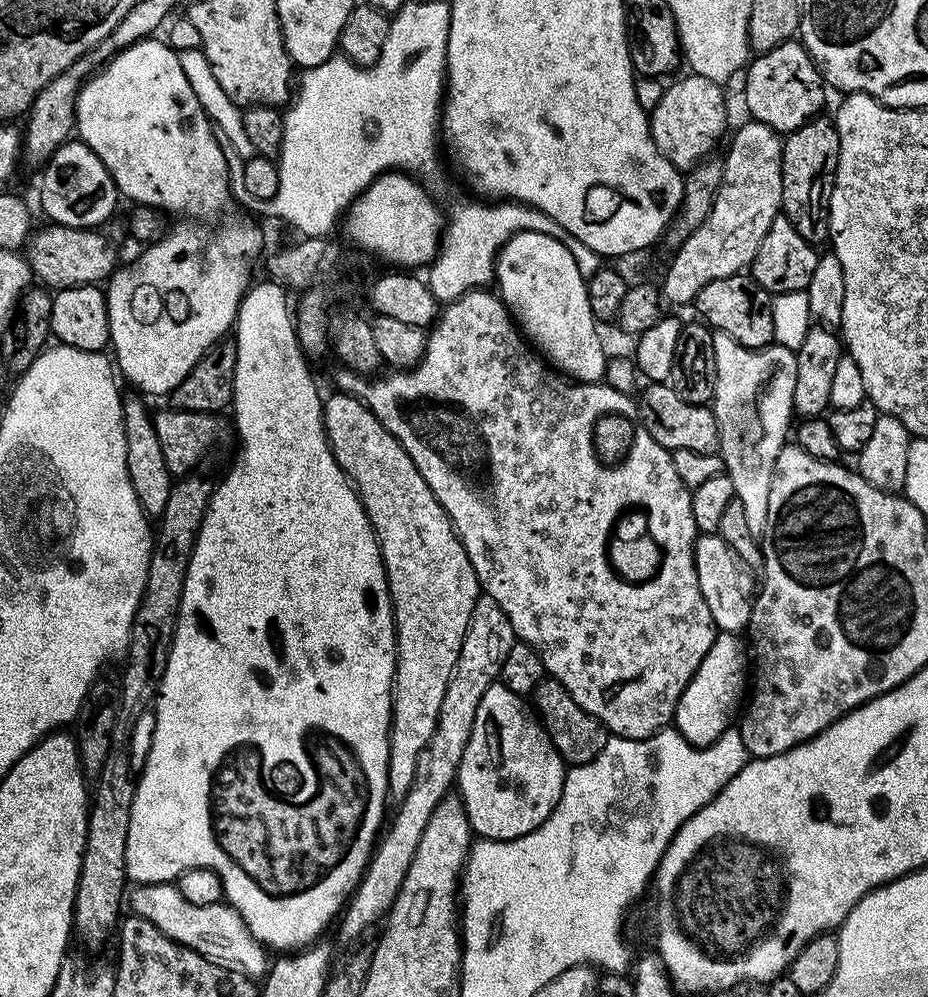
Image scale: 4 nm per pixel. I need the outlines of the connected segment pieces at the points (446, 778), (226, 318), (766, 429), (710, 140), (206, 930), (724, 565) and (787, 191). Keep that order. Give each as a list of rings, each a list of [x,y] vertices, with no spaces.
[[[480,595],[474,602],[474,610],[470,614],[458,662],[454,662],[450,682],[446,682],[442,710],[438,710],[438,722],[434,726],[434,734],[430,738],[426,754],[421,756],[418,762],[414,782],[399,801],[400,813],[393,818],[392,825],[391,820],[387,825],[371,860],[368,861],[364,877],[356,885],[355,892],[339,917],[340,929],[337,930],[336,936],[342,943],[348,944],[344,946],[355,945],[359,941],[356,940],[359,936],[366,935],[375,924],[376,928],[391,910],[391,904],[398,897],[398,890],[401,889],[402,880],[410,869],[415,847],[426,830],[430,816],[438,802],[453,791],[458,766],[466,750],[466,742],[470,742],[470,730],[474,730],[474,714],[478,714],[478,702],[482,702],[482,694],[486,694],[486,690],[490,690],[490,686],[497,683],[502,662],[506,662],[506,654],[510,654],[510,646],[515,643],[516,635],[510,626],[510,618],[502,614],[502,606],[498,606],[494,598]]]
[[[145,38],[138,41],[137,44],[131,44],[129,48],[124,48],[107,61],[95,75],[84,81],[84,87],[76,96],[75,131],[78,133],[79,139],[86,146],[90,146],[90,150],[94,150],[94,154],[98,154],[98,158],[102,158],[102,166],[106,166],[106,170],[111,174],[113,182],[116,183],[116,191],[121,197],[129,196],[132,199],[130,201],[137,205],[159,208],[165,214],[185,216],[185,220],[178,221],[176,225],[173,223],[160,240],[149,243],[143,249],[145,252],[141,256],[134,257],[129,264],[121,263],[106,284],[108,317],[110,318],[110,334],[112,335],[110,348],[111,351],[116,351],[116,364],[120,367],[121,372],[119,375],[121,377],[124,375],[133,384],[132,388],[141,393],[149,392],[152,396],[167,397],[176,389],[178,382],[182,382],[182,378],[186,378],[186,374],[190,374],[190,370],[194,370],[198,358],[202,358],[202,354],[206,354],[206,350],[213,348],[219,340],[225,339],[233,331],[238,306],[245,294],[248,293],[254,280],[252,260],[248,256],[256,256],[263,250],[264,236],[260,233],[259,226],[250,217],[236,212],[236,204],[232,201],[232,188],[228,185],[228,160],[224,157],[225,145],[207,113],[204,112],[202,103],[186,80],[185,71],[182,70],[180,53],[169,48],[163,39],[156,39]]]
[[[713,331],[712,341],[714,342],[714,370],[716,371],[716,381],[714,382],[714,394],[712,395],[710,404],[714,418],[718,422],[718,434],[720,435],[718,455],[720,459],[724,461],[724,472],[734,482],[736,500],[742,502],[742,515],[746,518],[746,530],[750,530],[752,536],[760,538],[768,531],[766,518],[770,514],[770,486],[774,478],[778,454],[786,447],[787,440],[784,439],[786,439],[787,436],[789,439],[790,429],[794,424],[792,403],[794,402],[794,378],[798,378],[798,362],[796,361],[795,351],[783,348],[778,343],[773,343],[767,348],[747,348],[738,342],[734,342],[734,338],[730,338],[730,334],[717,331]]]
[[[691,74],[685,76],[685,80],[673,79],[673,84],[665,87],[662,102],[658,102],[650,113],[652,137],[658,150],[681,170],[695,168],[699,161],[705,159],[711,153],[708,151],[719,142],[728,124],[728,108],[724,105],[725,89],[710,78]]]
[[[175,883],[142,884],[133,887],[130,892],[131,911],[135,915],[146,918],[164,936],[176,941],[184,948],[202,954],[207,960],[215,964],[223,964],[229,968],[253,978],[260,978],[267,973],[270,967],[270,956],[265,945],[255,940],[242,918],[232,905],[227,902],[211,904],[210,906],[194,906],[194,902],[186,902],[182,898],[179,887]]]
[[[704,534],[697,539],[694,562],[698,586],[702,590],[702,596],[706,598],[706,606],[710,606],[710,614],[717,629],[720,632],[743,633],[748,627],[752,613],[753,573],[733,554],[732,547],[718,534]]]
[[[817,114],[801,128],[783,137],[782,150],[782,202],[783,216],[792,223],[794,230],[813,246],[828,240],[830,194],[838,166],[838,130],[835,119]]]

